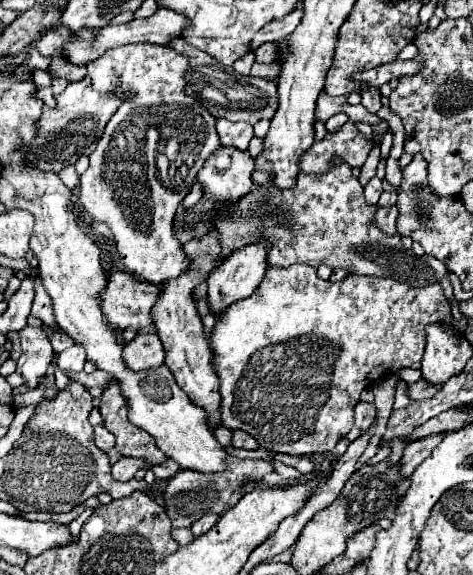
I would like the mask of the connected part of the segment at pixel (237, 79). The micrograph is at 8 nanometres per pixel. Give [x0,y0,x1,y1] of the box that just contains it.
[169,37,277,125]

